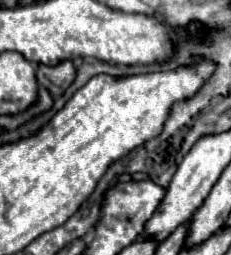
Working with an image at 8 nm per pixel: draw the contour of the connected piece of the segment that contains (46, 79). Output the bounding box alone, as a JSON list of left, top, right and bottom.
[36,62,76,96]

